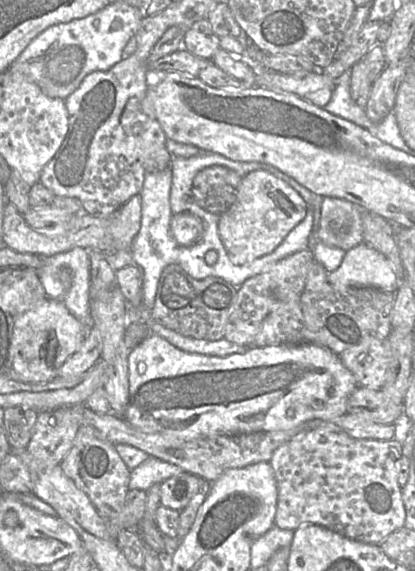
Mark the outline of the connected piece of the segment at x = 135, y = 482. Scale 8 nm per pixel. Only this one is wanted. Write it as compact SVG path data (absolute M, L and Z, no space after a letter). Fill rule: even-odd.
M149 457L130 472L129 489L149 490L156 483L180 474L183 470L169 462Z

